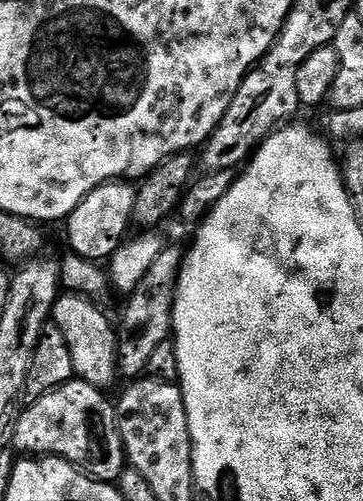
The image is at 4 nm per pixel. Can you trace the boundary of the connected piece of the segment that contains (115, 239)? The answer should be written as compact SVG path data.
M130 181L102 183L64 221L66 235L70 238L69 250L91 261L108 261L127 238L126 230L132 227L136 187Z

